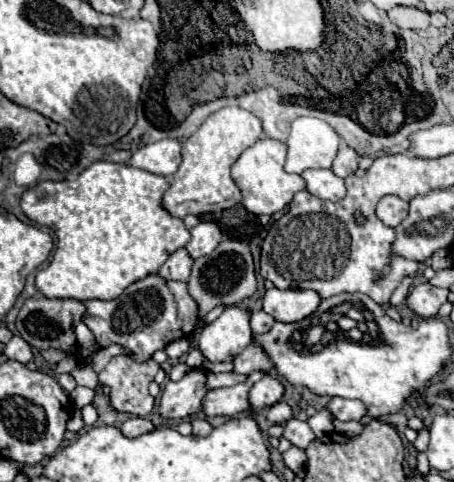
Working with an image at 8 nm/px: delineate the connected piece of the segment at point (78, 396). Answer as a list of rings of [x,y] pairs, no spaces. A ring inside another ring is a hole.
[[[75,387],[75,389],[69,393],[69,397],[71,397],[71,401],[73,401],[73,405],[75,405],[77,409],[83,409],[85,405],[89,405],[89,403],[93,401],[95,391],[93,391],[93,389],[87,389],[87,387]]]

